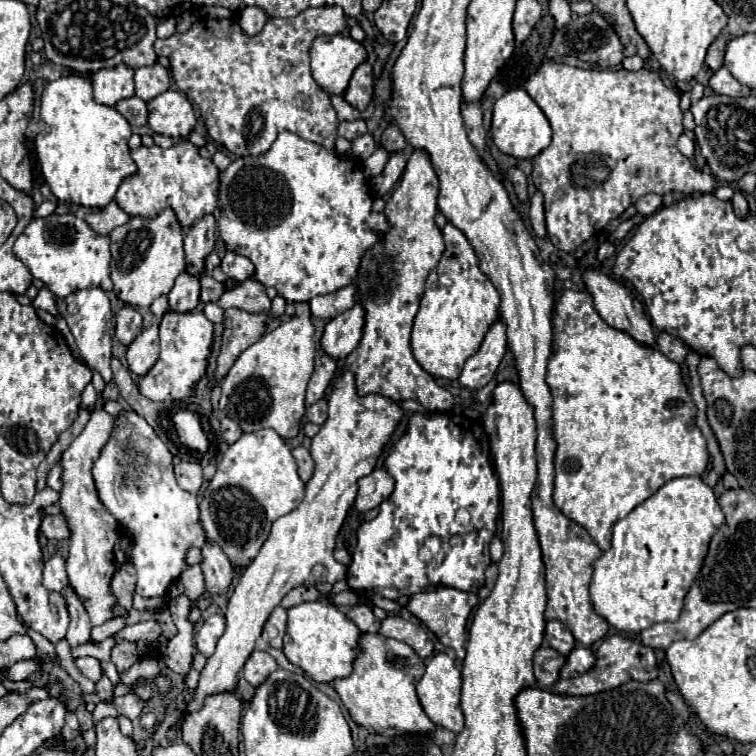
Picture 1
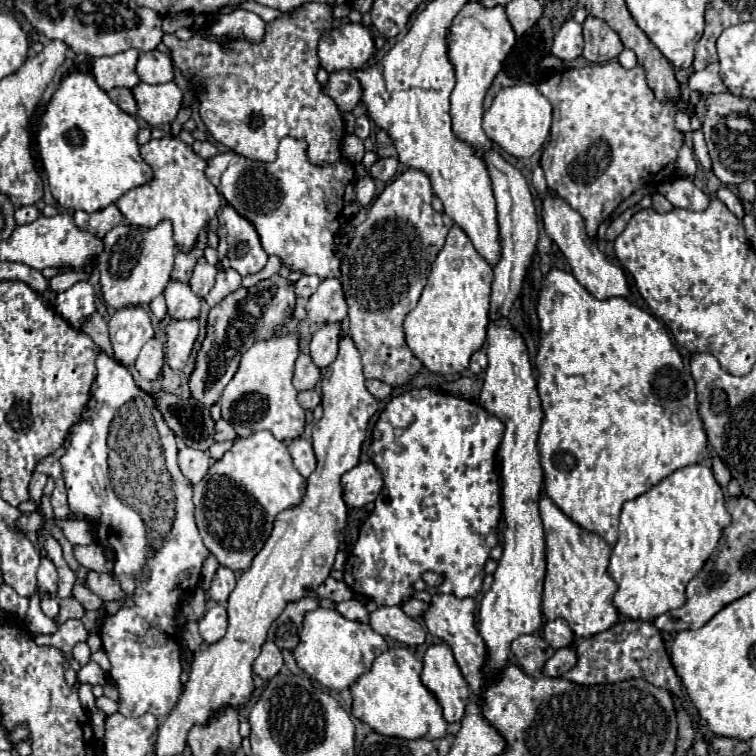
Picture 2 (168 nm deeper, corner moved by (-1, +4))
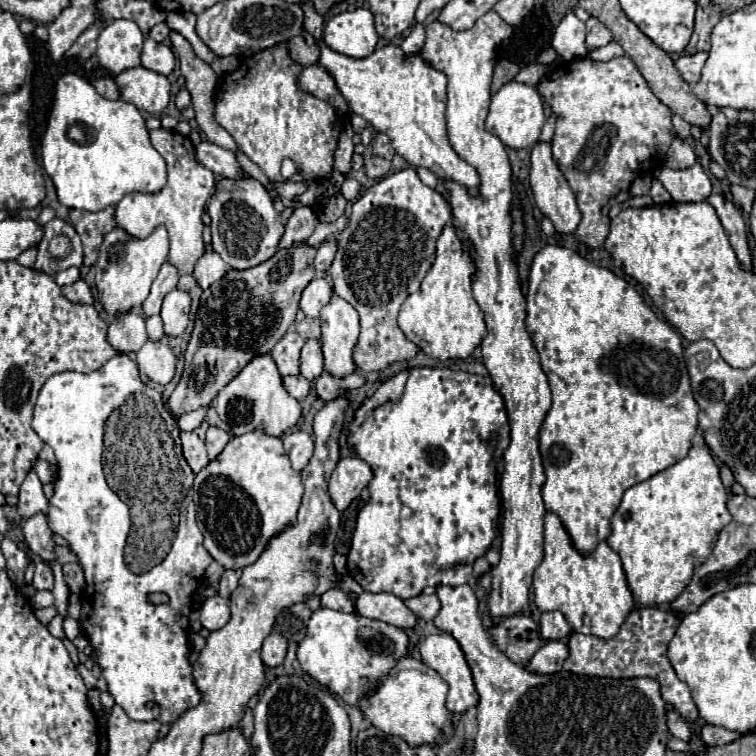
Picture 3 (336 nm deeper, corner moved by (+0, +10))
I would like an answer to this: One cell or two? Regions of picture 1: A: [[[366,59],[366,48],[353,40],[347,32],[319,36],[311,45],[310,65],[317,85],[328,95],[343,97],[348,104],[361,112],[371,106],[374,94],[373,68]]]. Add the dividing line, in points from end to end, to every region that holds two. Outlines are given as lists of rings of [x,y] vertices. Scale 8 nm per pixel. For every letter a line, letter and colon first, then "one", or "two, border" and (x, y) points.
A: two, border (365, 61), (352, 72), (343, 96)

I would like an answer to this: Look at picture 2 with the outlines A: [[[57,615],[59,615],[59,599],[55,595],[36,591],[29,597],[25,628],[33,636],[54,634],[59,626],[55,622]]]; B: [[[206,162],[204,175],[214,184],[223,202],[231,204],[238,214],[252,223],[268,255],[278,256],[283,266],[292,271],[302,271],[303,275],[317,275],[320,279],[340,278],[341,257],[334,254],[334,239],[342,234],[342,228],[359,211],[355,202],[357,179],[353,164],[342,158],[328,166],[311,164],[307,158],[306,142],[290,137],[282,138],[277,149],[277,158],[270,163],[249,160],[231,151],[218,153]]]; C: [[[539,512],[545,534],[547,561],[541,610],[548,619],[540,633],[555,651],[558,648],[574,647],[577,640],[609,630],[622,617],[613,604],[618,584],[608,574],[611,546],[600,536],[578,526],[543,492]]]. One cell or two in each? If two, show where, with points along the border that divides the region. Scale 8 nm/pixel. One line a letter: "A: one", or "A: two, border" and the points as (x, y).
A: two, border (41, 593), (40, 609), (49, 618), (54, 619)
B: one
C: two, border (548, 621), (561, 617), (567, 623), (576, 640)

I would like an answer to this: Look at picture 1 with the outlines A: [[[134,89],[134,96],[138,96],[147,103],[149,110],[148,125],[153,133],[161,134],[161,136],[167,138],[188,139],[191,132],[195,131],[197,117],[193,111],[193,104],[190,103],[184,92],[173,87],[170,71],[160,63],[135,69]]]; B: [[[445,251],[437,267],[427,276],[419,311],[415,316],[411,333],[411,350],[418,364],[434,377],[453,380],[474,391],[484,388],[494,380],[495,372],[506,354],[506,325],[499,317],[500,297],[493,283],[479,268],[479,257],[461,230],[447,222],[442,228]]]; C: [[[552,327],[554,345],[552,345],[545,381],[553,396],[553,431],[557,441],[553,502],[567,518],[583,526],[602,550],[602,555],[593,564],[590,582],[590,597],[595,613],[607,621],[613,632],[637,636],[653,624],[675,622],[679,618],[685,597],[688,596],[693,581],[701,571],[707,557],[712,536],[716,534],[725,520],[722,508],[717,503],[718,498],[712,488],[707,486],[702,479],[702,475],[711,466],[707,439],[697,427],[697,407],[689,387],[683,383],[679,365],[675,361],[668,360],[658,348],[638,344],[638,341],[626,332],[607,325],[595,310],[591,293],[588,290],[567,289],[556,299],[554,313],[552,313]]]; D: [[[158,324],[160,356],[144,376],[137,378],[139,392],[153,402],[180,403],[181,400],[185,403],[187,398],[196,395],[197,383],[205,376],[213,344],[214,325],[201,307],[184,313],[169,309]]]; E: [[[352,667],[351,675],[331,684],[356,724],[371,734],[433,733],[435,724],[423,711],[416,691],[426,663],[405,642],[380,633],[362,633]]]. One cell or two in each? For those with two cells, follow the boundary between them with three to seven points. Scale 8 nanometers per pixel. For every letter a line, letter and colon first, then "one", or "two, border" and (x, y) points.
A: two, border (173, 87), (159, 93), (146, 102)
B: two, border (499, 319), (486, 331), (478, 349), (464, 362), (456, 379), (457, 381)
C: two, border (701, 477), (687, 475), (669, 479), (611, 527), (610, 545), (602, 551)
D: one
E: one

